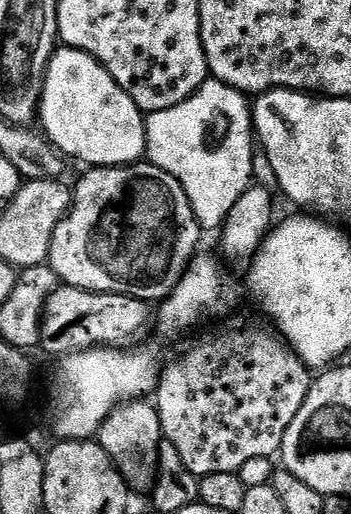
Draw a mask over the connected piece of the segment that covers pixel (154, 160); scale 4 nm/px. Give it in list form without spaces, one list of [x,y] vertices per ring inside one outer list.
[[[210,76],[196,93],[188,96],[188,100],[172,108],[164,108],[155,114],[146,114],[145,119],[145,157],[149,165],[168,172],[168,176],[172,176],[181,184],[192,204],[192,212],[203,231],[217,231],[228,216],[228,212],[232,212],[236,200],[240,200],[240,196],[244,196],[244,192],[252,185],[254,178],[256,135],[252,106],[247,95]]]

